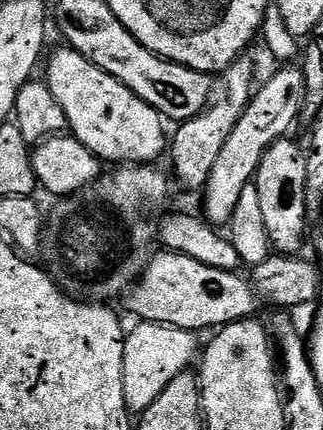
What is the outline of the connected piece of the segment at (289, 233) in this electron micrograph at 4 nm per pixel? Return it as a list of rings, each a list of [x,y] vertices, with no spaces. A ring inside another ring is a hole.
[[[294,138],[279,139],[261,157],[255,170],[253,182],[260,197],[261,212],[268,231],[270,246],[278,254],[298,256],[307,235],[307,186],[305,185],[305,165],[307,156],[304,148],[294,143]]]

